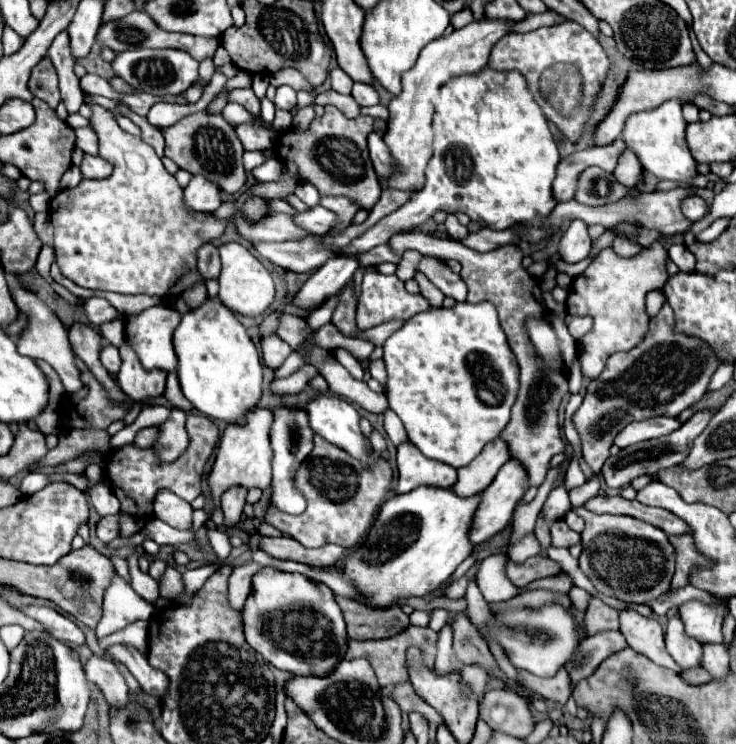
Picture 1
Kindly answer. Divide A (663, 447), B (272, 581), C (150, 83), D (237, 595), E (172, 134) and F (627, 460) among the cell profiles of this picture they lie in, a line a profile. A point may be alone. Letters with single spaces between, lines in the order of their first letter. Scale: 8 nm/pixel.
A F
B
C
D
E

